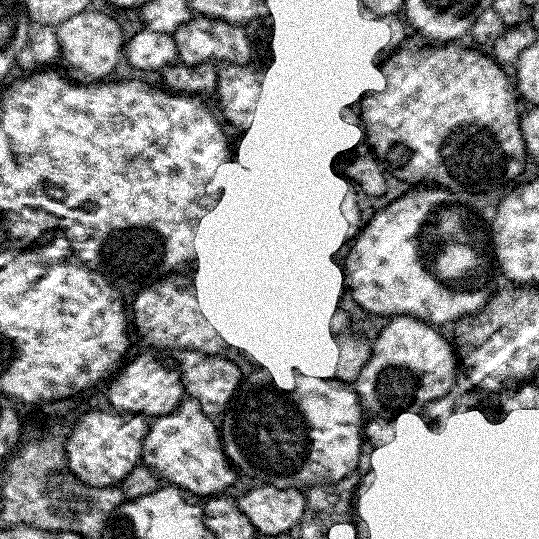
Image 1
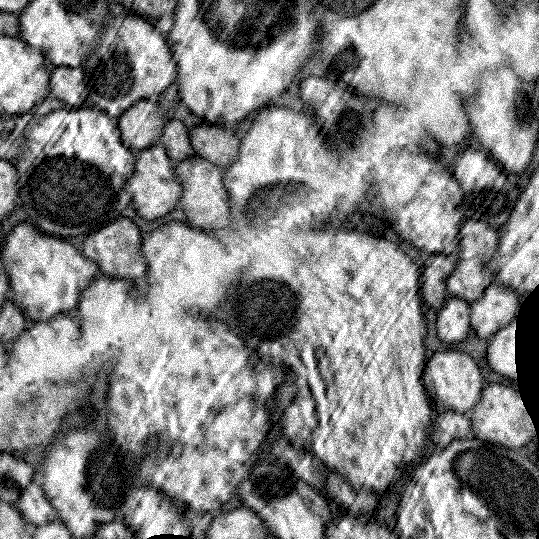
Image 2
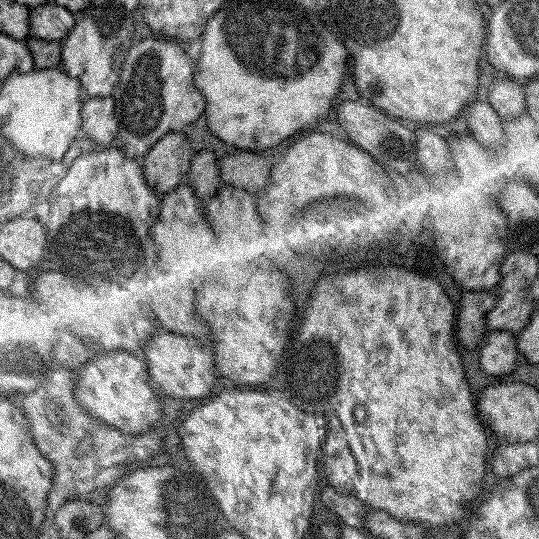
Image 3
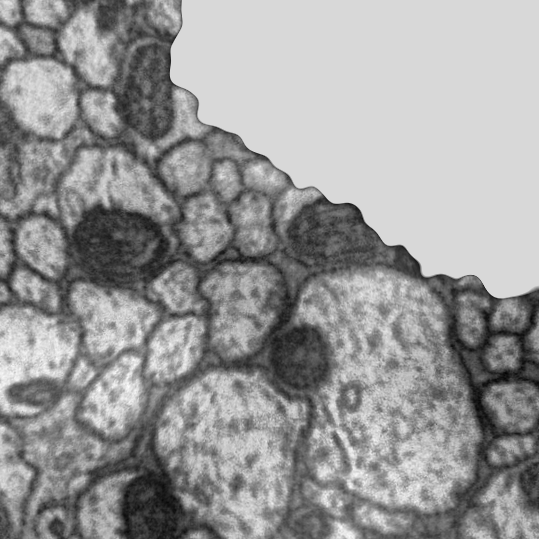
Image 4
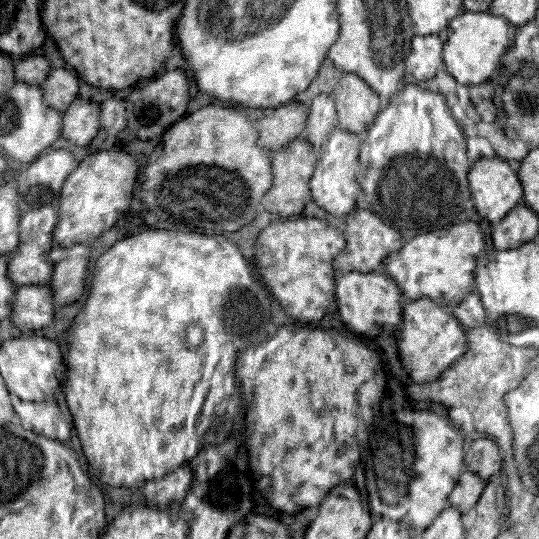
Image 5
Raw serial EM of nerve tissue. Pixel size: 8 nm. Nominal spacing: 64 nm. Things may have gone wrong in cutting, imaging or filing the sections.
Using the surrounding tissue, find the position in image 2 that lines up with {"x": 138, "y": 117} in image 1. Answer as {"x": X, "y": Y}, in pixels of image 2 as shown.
{"x": 397, "y": 320}

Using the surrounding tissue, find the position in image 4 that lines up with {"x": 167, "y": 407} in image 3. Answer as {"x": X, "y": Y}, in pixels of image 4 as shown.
{"x": 151, "y": 398}

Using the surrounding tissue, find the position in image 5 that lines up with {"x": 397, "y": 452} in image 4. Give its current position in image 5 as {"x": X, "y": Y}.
{"x": 150, "y": 415}

